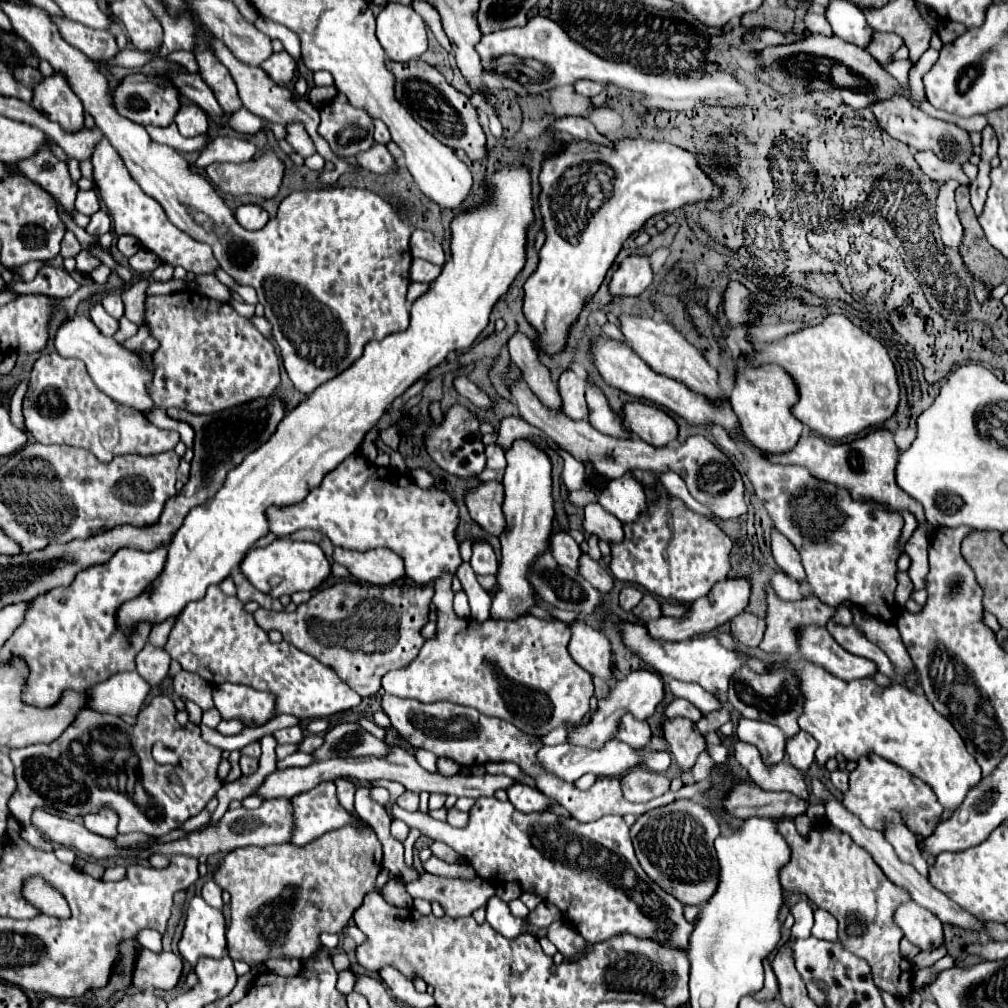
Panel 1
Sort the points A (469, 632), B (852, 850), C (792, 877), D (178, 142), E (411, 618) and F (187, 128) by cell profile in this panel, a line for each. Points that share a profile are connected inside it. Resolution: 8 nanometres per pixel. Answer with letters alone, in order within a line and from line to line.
A
B C
D
E
F

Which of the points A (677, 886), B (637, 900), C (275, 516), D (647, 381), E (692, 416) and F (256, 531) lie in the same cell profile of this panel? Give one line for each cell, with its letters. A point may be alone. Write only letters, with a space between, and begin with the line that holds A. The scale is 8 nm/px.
A
B
C
D E
F

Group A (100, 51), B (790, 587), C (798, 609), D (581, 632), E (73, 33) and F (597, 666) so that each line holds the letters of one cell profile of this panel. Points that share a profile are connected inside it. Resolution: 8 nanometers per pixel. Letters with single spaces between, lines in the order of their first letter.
A E
B
C
D F

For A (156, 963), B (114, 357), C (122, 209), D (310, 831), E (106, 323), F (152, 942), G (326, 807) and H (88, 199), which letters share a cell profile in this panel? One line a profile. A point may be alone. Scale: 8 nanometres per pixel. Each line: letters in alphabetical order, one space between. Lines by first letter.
A
B
C
D G
E
F
H

